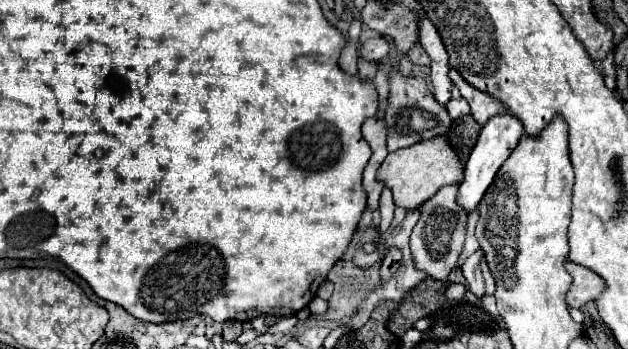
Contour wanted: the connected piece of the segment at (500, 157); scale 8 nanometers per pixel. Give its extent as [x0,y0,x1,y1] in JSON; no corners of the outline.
[458,111,524,213]

